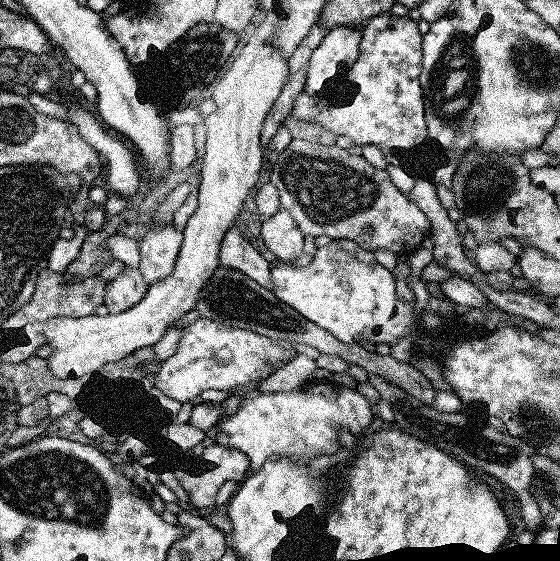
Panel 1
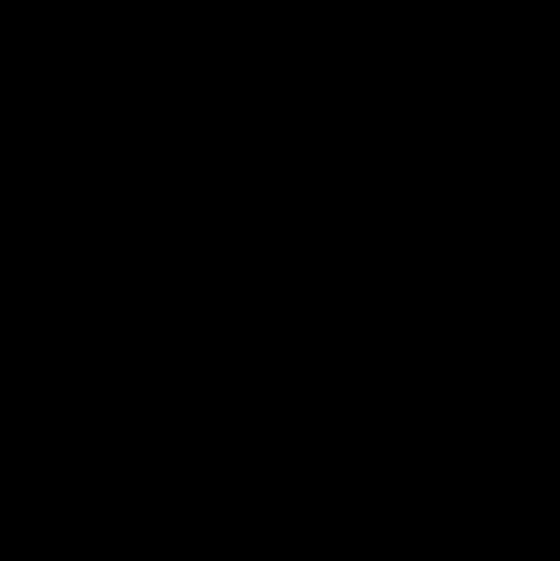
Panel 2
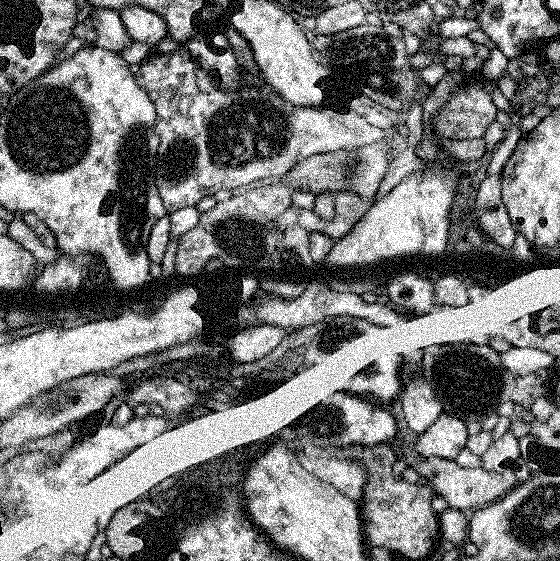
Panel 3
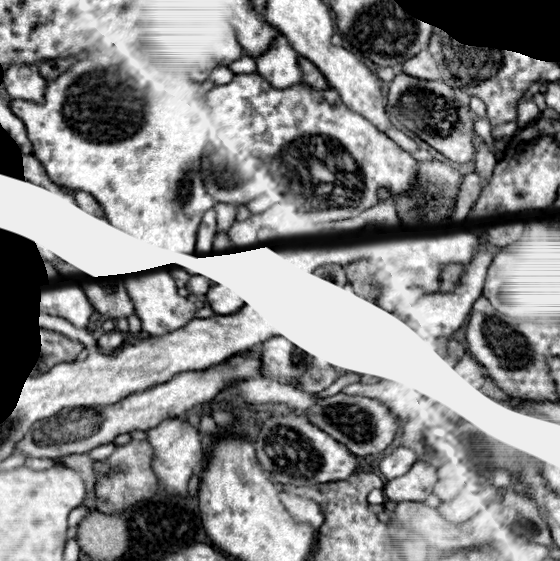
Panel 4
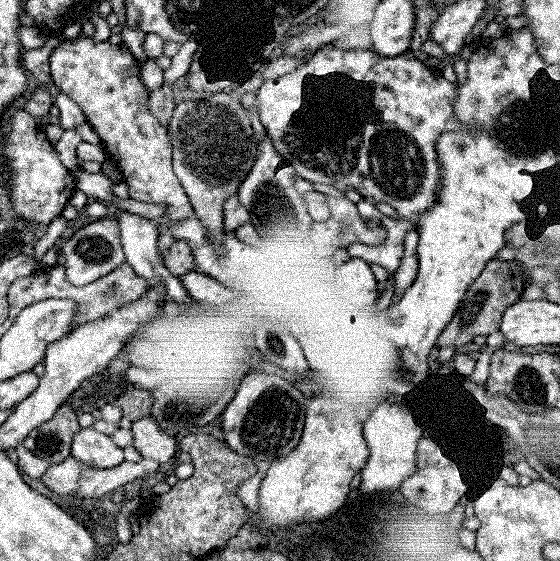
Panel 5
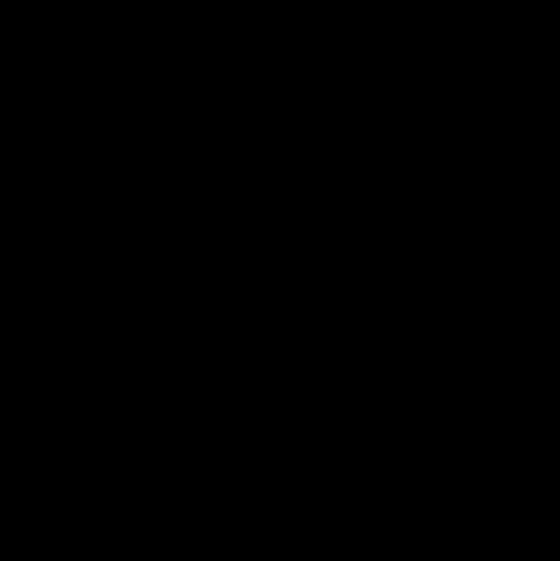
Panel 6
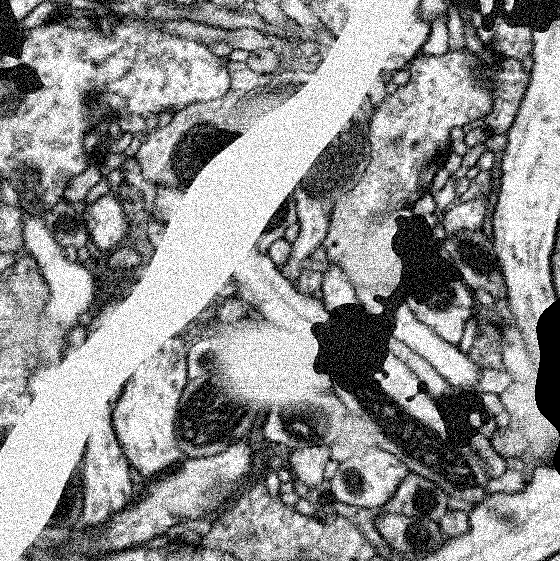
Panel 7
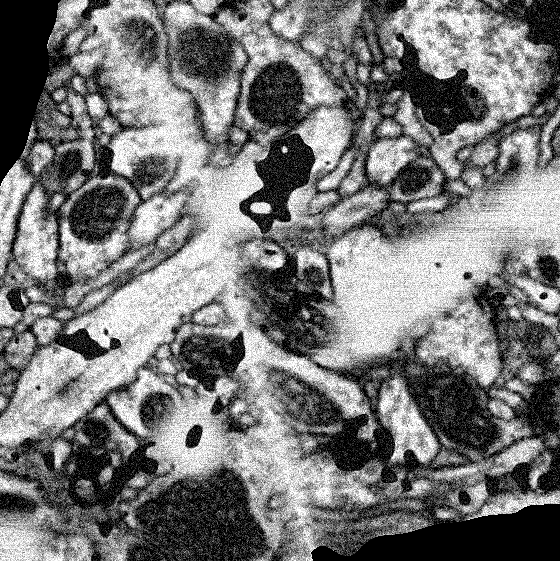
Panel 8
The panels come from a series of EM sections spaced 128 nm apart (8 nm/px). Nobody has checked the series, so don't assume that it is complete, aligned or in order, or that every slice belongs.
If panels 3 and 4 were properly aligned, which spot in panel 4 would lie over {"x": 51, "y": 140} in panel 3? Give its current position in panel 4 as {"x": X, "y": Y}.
{"x": 103, "y": 112}

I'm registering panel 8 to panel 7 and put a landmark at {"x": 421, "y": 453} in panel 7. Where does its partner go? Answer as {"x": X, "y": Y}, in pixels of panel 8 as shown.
{"x": 99, "y": 375}

